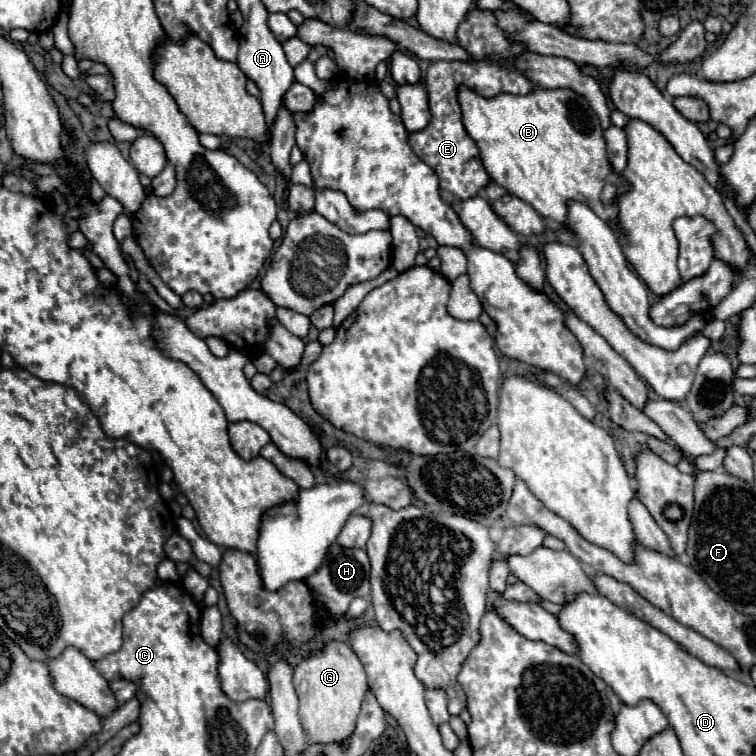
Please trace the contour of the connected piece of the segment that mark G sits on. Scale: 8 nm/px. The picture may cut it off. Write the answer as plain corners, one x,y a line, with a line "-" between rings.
331,641
319,655
309,655
303,659
295,667
293,685
299,697
299,719
309,743
345,743
345,739
353,735
361,701
369,687
363,663
349,645

